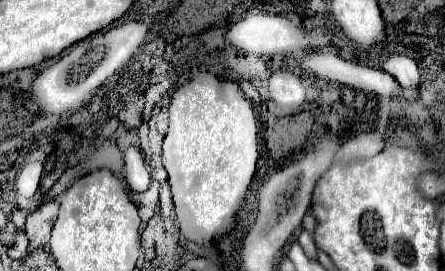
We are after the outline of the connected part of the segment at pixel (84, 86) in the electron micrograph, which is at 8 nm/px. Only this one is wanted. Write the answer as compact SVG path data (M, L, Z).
M128 21L124 25L98 31L96 35L90 35L84 41L76 43L72 51L68 51L60 61L46 67L38 75L38 79L30 89L34 105L38 105L42 115L64 113L82 107L82 103L88 101L86 97L90 97L92 91L100 87L110 75L122 69L130 61L130 57L144 45L148 31L150 31L148 21Z

